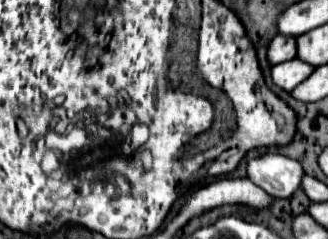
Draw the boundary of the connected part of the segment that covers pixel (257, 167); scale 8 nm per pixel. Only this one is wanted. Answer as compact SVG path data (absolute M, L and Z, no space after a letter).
M262 153L248 161L248 179L272 197L290 197L304 175L302 165L280 153Z

